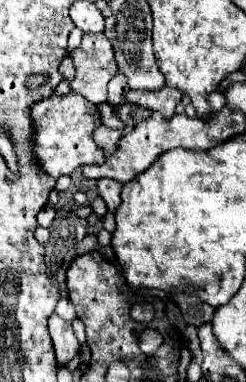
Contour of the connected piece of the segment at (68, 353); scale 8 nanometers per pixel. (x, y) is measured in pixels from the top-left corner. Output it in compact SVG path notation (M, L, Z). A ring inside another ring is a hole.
M53 313L49 317L49 335L51 335L51 341L53 341L53 347L55 347L55 353L57 353L57 361L59 363L65 365L75 355L78 355L79 341L73 335L71 323L69 321L63 321L57 313Z

